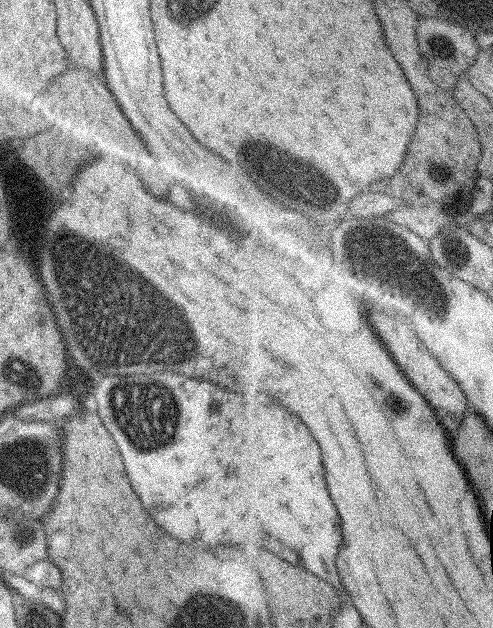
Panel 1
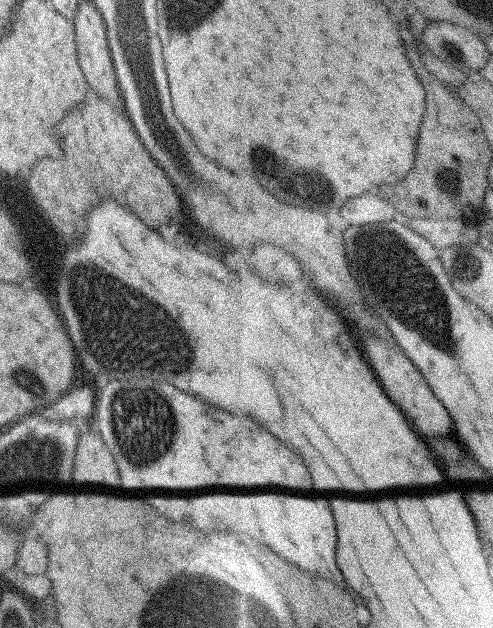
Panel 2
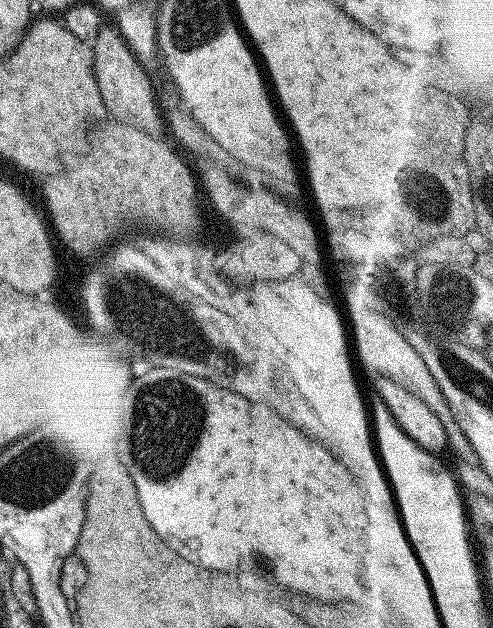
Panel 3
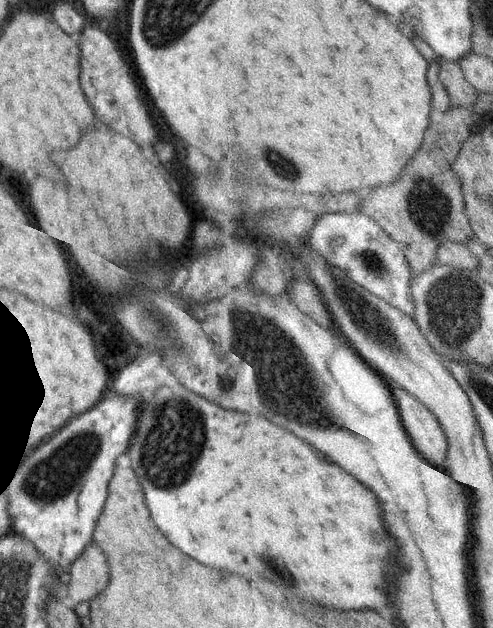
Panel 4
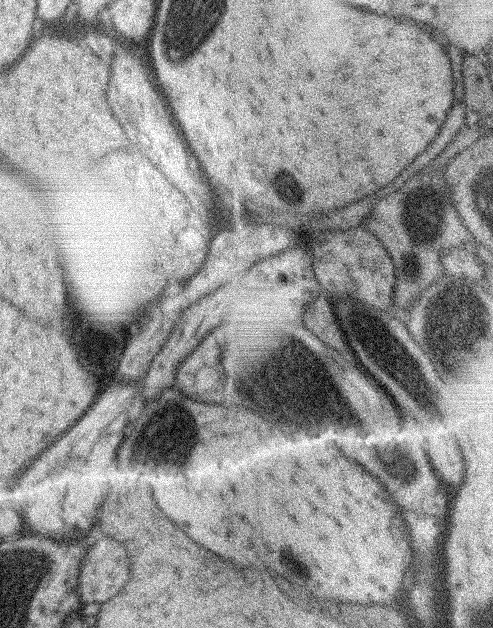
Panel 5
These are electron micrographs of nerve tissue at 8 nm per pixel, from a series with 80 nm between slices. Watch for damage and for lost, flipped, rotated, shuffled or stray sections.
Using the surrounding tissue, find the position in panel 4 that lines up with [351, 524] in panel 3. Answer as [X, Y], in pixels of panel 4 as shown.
[352, 528]

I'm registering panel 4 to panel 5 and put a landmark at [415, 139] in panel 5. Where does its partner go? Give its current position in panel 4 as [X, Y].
[411, 141]

